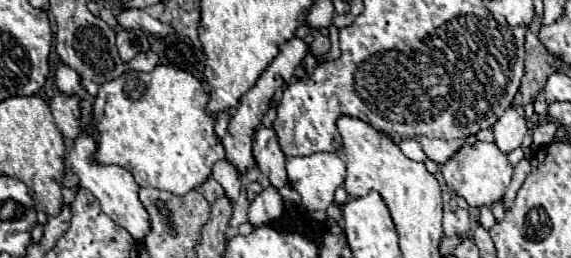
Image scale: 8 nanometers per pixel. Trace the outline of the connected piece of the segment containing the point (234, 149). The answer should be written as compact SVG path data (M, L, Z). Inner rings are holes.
M298 37L282 43L282 45L280 45L280 53L278 53L278 55L272 59L272 63L264 69L264 73L258 77L256 85L254 85L248 93L242 95L240 105L238 105L238 109L234 111L234 117L232 117L230 125L228 125L228 135L222 139L222 145L224 145L224 151L226 151L226 159L228 159L230 163L234 163L242 173L246 173L250 167L254 167L254 159L252 159L252 151L250 151L250 149L252 149L252 135L254 135L256 127L260 125L264 113L268 111L268 105L270 105L274 93L276 93L282 85L288 83L288 79L296 73L296 69L300 67L302 59L306 57L306 53L308 53L306 43L304 43L302 39L298 39Z

